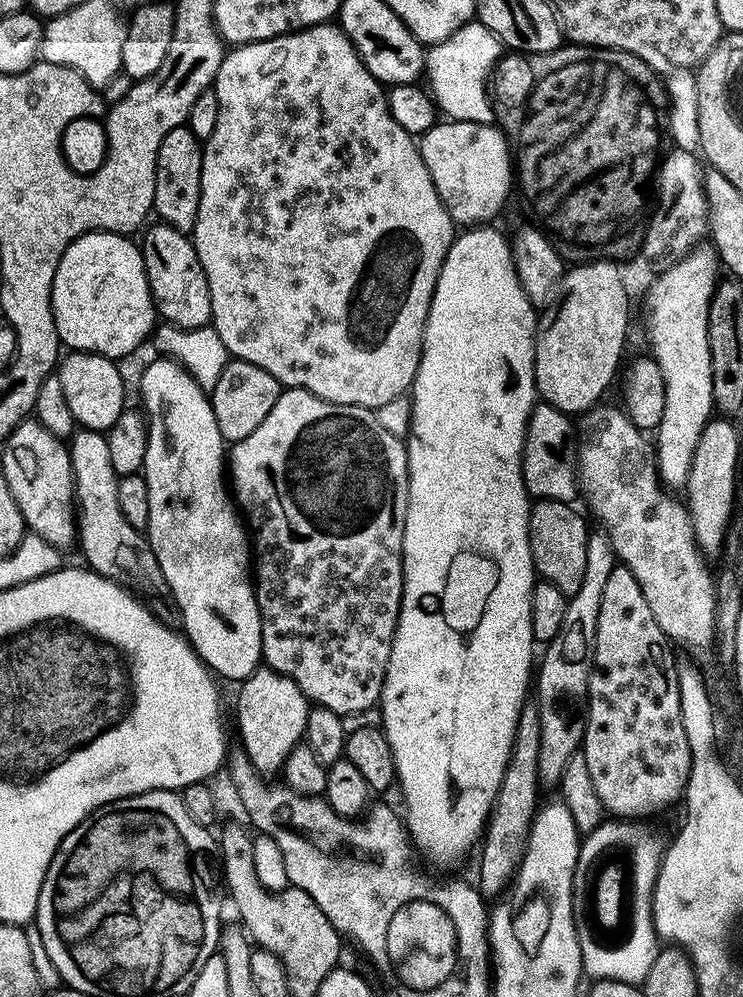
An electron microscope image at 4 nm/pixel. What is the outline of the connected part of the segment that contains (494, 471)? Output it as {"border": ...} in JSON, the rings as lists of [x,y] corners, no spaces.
{"border":[[[472,226],[455,237],[450,250],[444,259],[442,270],[438,274],[438,282],[434,290],[434,298],[430,302],[430,314],[424,327],[424,349],[420,351],[420,366],[416,371],[416,381],[410,389],[412,404],[411,431],[406,437],[408,450],[408,509],[406,510],[406,522],[404,523],[404,593],[400,603],[400,617],[396,633],[392,635],[392,649],[384,675],[384,688],[380,691],[380,703],[378,705],[379,715],[382,717],[382,727],[386,738],[390,742],[390,750],[394,754],[396,763],[396,779],[398,789],[404,795],[405,808],[402,809],[403,819],[406,821],[408,834],[414,841],[415,847],[420,848],[432,860],[440,864],[452,864],[460,860],[478,841],[485,835],[486,825],[492,814],[493,805],[497,801],[499,788],[502,786],[504,772],[508,766],[508,760],[512,756],[512,743],[515,742],[516,720],[520,716],[526,697],[530,692],[530,675],[534,670],[534,656],[532,660],[532,648],[534,641],[530,630],[530,606],[532,605],[532,586],[534,583],[534,569],[532,566],[532,551],[528,541],[528,513],[530,511],[530,497],[528,488],[524,485],[524,441],[528,438],[528,420],[532,416],[532,407],[538,403],[536,391],[536,329],[538,327],[537,309],[529,302],[528,296],[522,290],[522,282],[518,282],[516,267],[512,261],[512,245],[500,232],[495,232],[492,226]]]}

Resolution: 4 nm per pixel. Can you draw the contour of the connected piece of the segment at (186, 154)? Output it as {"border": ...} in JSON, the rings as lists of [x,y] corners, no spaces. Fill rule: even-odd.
{"border":[[[188,126],[170,130],[170,134],[166,134],[166,138],[162,138],[162,146],[158,150],[152,206],[155,215],[160,215],[157,217],[163,223],[185,234],[191,234],[194,230],[194,222],[198,222],[203,157],[202,140],[194,135]]]}

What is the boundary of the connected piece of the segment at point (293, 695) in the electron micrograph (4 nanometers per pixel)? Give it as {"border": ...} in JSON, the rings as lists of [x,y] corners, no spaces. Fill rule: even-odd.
{"border":[[[267,666],[239,681],[240,693],[236,696],[236,728],[240,731],[242,751],[250,758],[254,770],[265,778],[283,769],[290,750],[304,739],[310,701],[290,678]]]}

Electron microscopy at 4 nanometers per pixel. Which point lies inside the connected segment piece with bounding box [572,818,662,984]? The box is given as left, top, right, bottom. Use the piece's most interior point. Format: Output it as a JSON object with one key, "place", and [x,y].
{"place":[627,953]}

